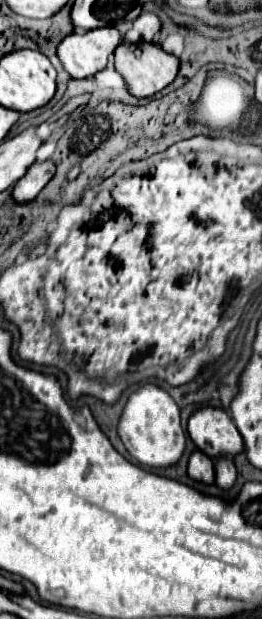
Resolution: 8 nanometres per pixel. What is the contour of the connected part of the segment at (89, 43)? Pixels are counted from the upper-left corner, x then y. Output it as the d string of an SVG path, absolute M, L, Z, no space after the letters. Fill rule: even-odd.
M115 27L71 33L59 43L57 57L73 79L85 79L105 69L109 55L119 43L121 33Z

